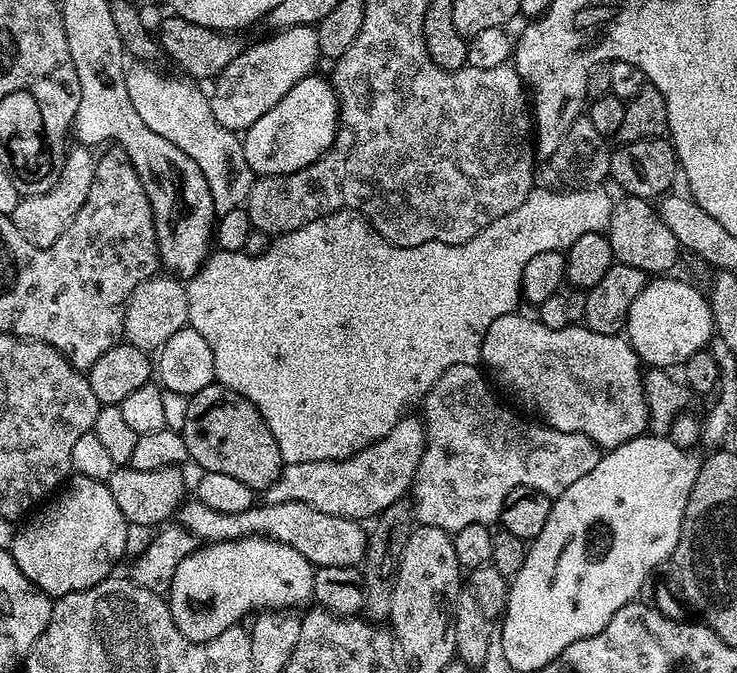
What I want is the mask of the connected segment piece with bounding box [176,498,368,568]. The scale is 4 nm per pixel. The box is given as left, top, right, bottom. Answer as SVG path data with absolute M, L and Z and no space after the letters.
M192 498L177 509L176 520L189 535L205 543L234 541L238 538L265 535L294 547L313 564L320 566L352 566L363 561L367 548L367 531L359 521L338 515L322 514L302 502L259 504L239 514L221 514L204 503Z

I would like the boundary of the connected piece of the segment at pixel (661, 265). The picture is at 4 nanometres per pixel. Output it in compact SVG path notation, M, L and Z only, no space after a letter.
M624 194L613 203L606 235L612 247L615 263L634 266L634 270L642 270L649 274L671 273L668 271L682 255L678 238L674 238L670 226L666 226L659 211L640 196Z

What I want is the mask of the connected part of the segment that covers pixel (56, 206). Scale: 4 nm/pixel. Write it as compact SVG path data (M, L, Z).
M73 146L62 160L58 182L46 194L25 196L16 209L10 214L14 226L18 226L18 234L29 240L35 248L48 248L76 220L82 202L86 202L86 194L90 194L90 186L94 183L96 160L91 147Z

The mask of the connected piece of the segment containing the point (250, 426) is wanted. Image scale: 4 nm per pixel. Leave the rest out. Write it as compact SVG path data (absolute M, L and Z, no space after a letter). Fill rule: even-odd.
M213 382L197 393L189 395L184 408L184 428L182 435L186 442L188 460L196 463L200 470L214 474L226 474L230 478L243 482L253 490L269 488L284 469L284 459L278 450L278 442L274 442L274 434L270 434L270 426L258 414L258 410L242 394L230 390L224 384Z

